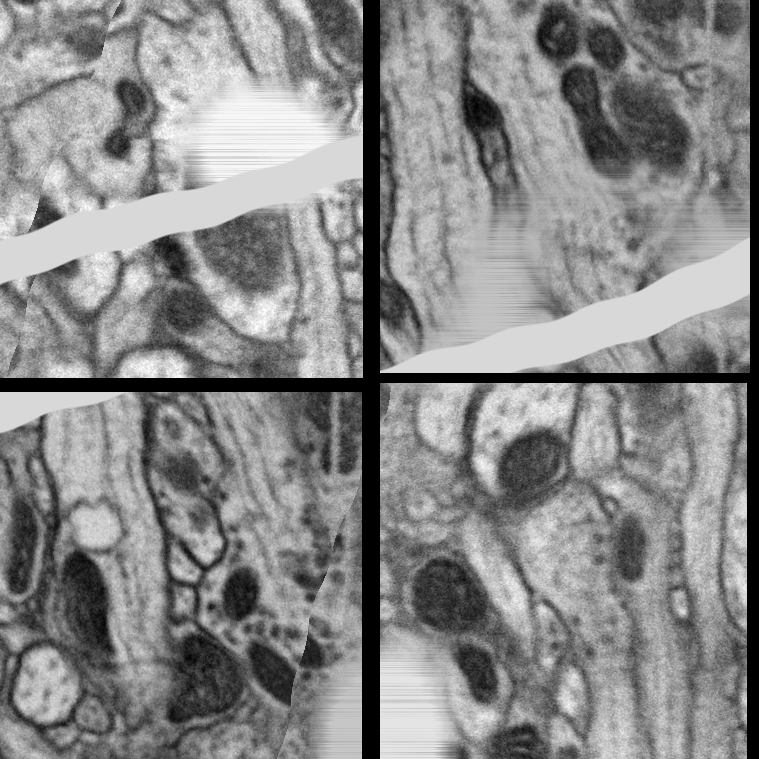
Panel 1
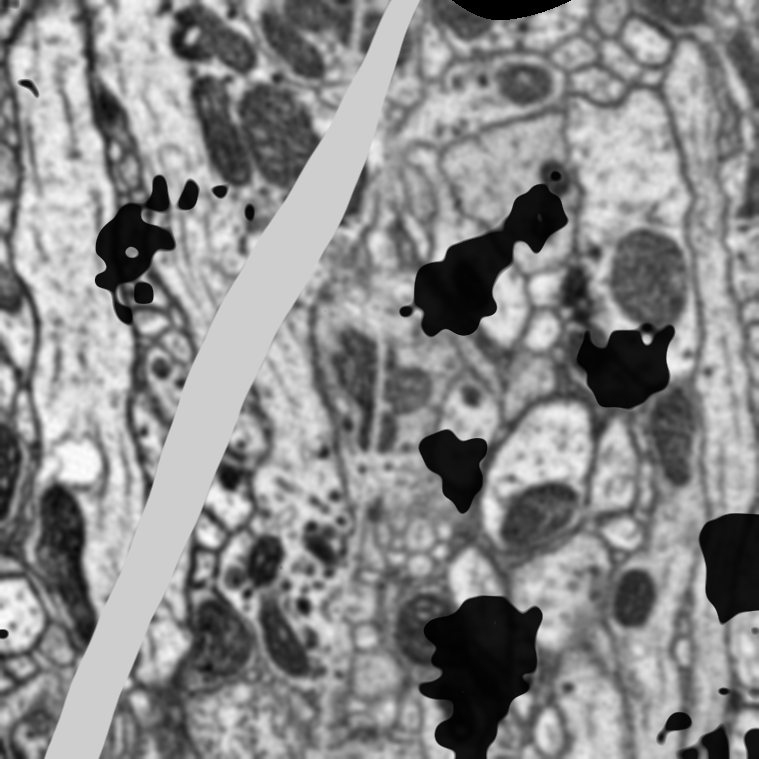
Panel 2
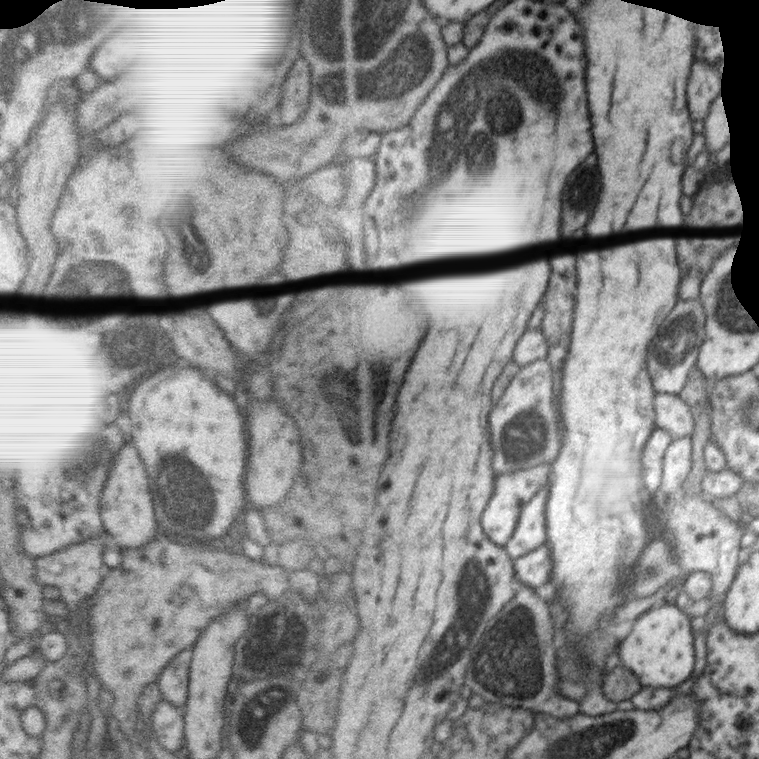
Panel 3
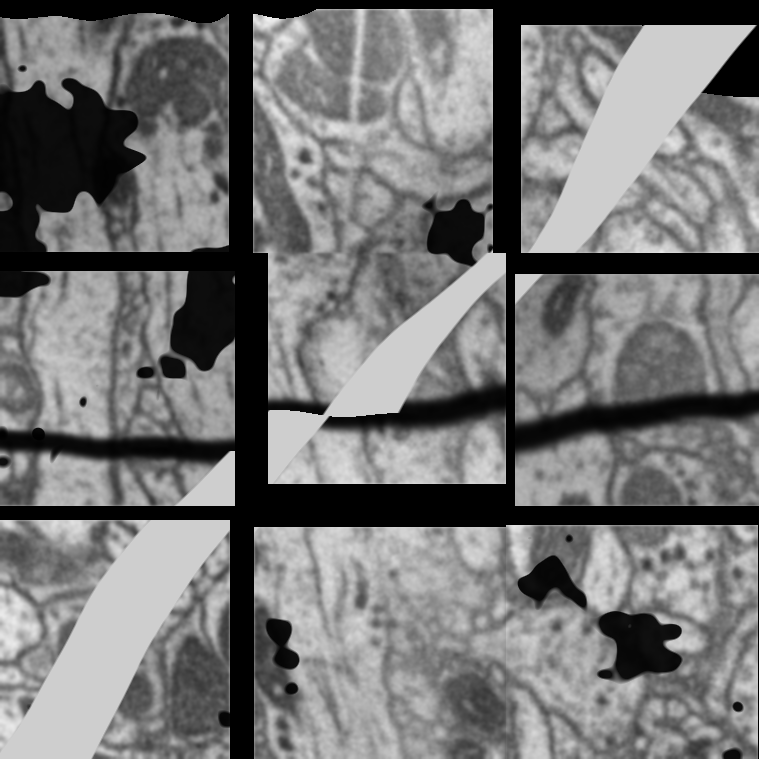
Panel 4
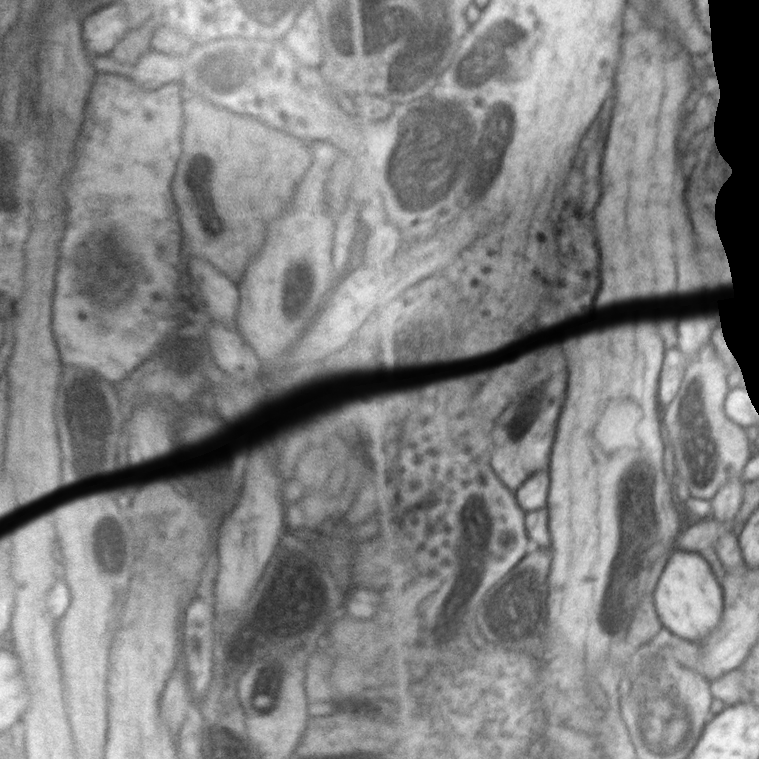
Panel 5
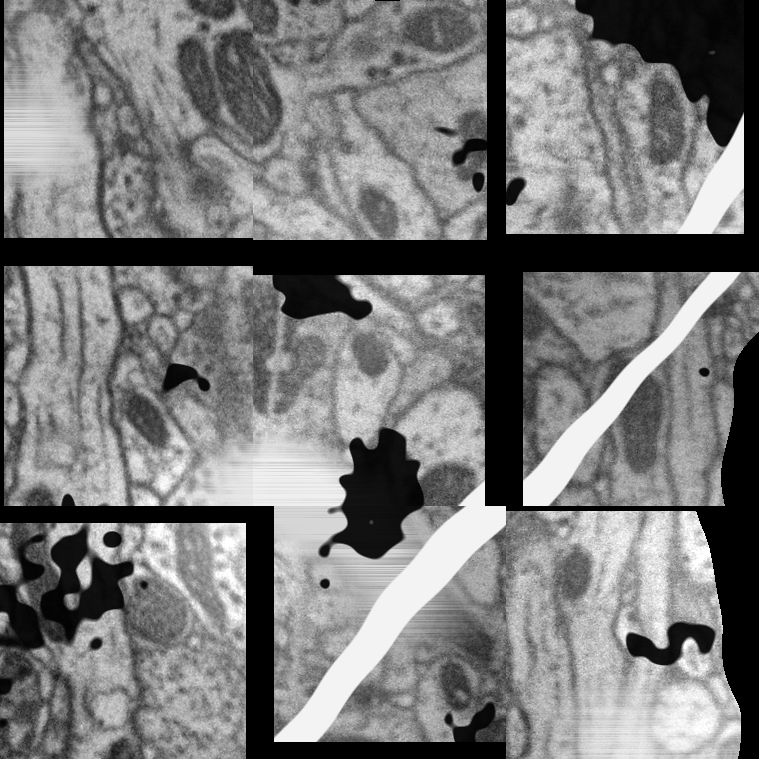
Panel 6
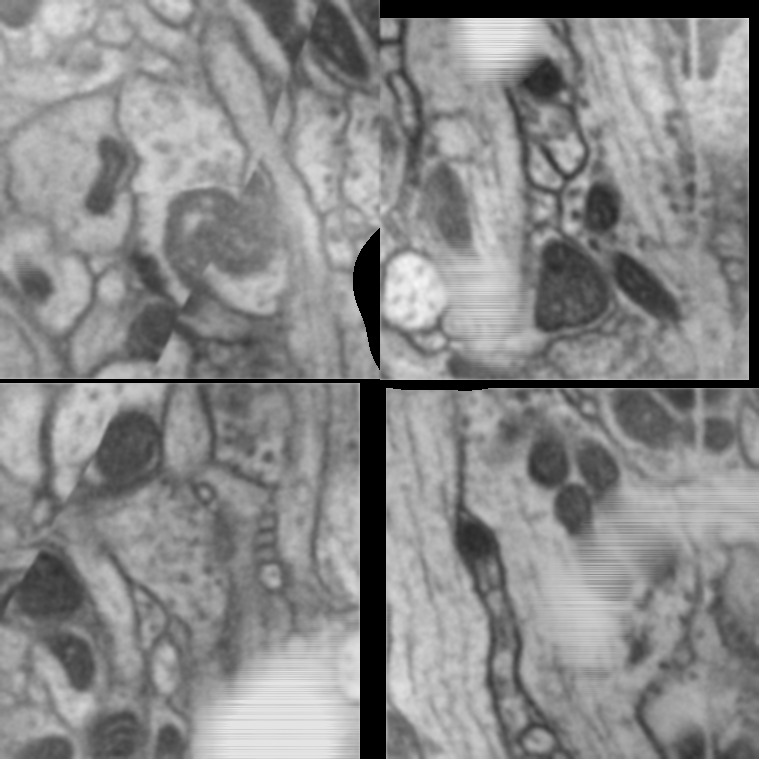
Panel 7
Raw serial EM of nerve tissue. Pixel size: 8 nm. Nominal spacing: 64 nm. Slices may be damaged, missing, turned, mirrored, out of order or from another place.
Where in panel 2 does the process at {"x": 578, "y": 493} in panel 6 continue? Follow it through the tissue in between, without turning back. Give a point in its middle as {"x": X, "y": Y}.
{"x": 623, "y": 531}

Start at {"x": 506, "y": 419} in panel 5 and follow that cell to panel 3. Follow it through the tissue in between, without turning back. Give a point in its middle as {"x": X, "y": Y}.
{"x": 512, "y": 490}

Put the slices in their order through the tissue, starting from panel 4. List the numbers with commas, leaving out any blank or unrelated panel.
4, 3, 7, 1, 2, 5, 6

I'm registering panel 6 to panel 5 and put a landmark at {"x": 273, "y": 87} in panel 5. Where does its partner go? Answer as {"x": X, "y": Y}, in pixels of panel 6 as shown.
{"x": 397, "y": 45}

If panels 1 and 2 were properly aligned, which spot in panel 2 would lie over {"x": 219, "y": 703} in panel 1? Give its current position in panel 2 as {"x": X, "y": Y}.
{"x": 225, "y": 668}

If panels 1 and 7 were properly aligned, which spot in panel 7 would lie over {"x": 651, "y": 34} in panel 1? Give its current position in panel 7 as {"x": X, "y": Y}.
{"x": 642, "y": 451}

